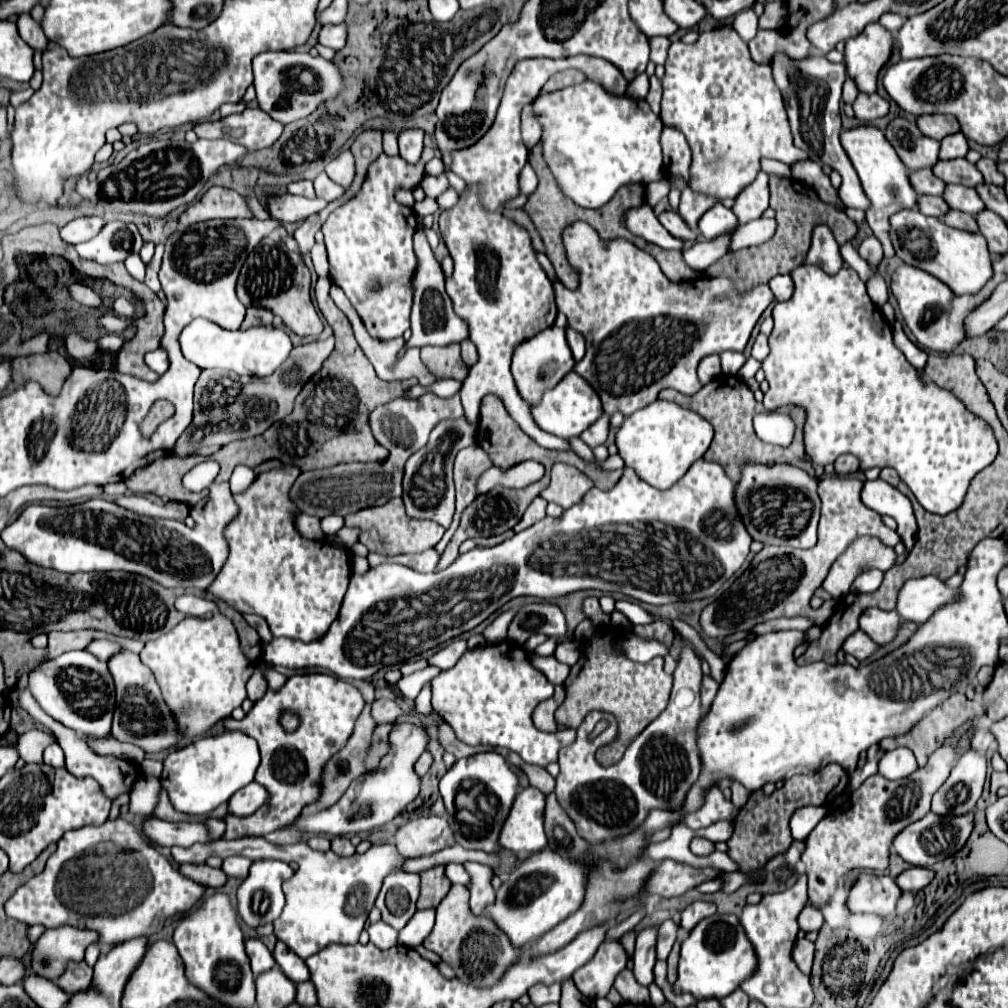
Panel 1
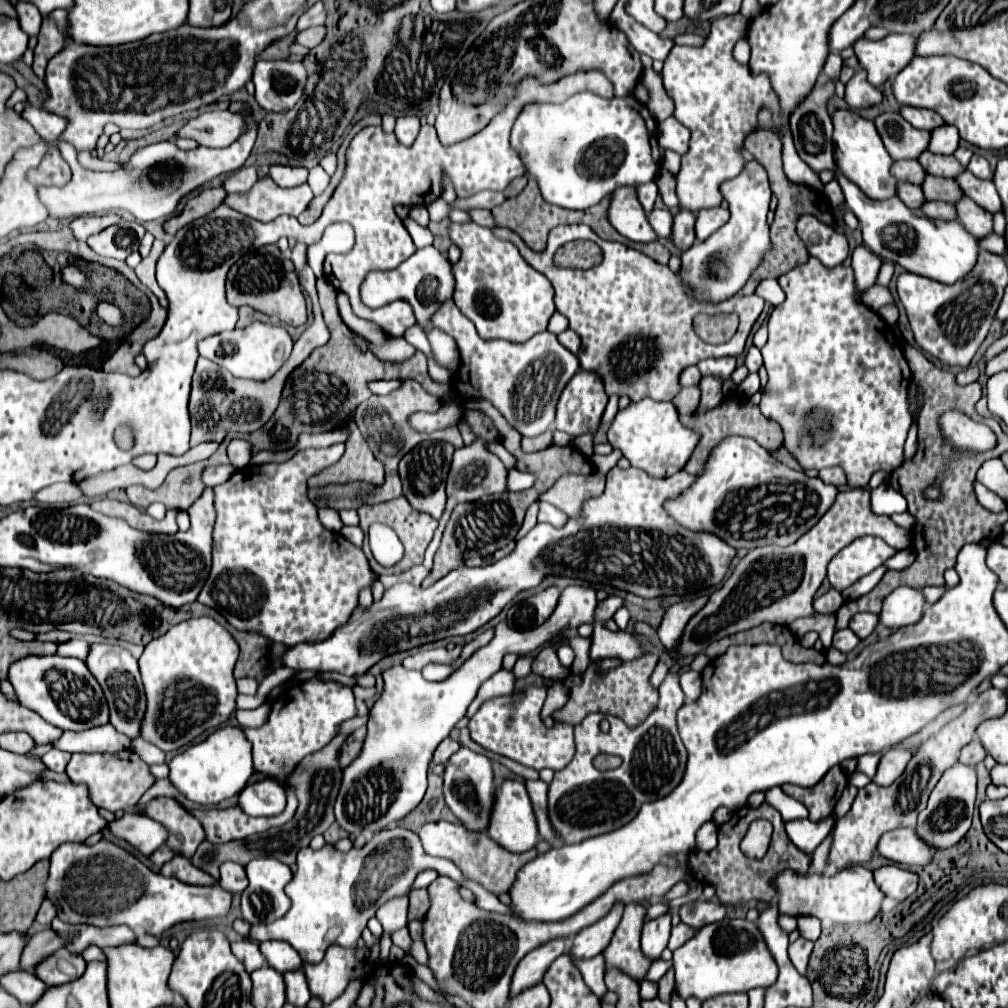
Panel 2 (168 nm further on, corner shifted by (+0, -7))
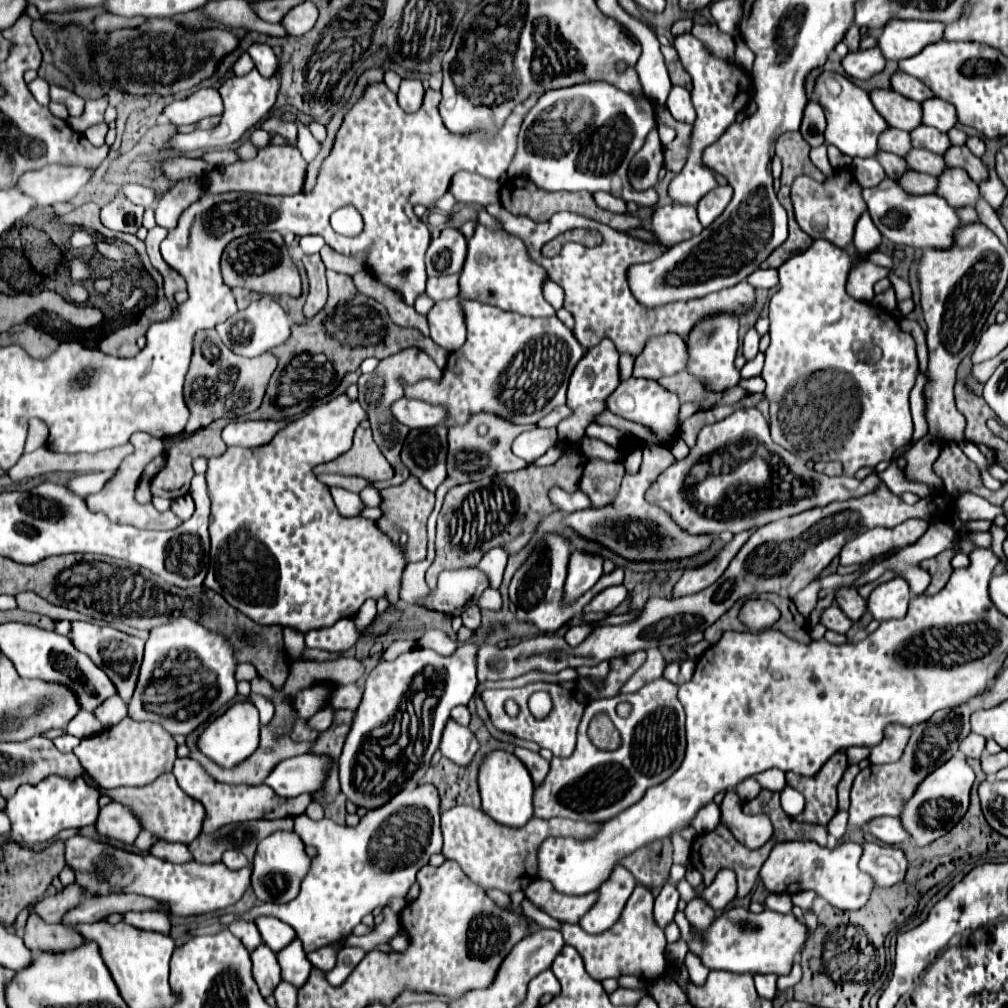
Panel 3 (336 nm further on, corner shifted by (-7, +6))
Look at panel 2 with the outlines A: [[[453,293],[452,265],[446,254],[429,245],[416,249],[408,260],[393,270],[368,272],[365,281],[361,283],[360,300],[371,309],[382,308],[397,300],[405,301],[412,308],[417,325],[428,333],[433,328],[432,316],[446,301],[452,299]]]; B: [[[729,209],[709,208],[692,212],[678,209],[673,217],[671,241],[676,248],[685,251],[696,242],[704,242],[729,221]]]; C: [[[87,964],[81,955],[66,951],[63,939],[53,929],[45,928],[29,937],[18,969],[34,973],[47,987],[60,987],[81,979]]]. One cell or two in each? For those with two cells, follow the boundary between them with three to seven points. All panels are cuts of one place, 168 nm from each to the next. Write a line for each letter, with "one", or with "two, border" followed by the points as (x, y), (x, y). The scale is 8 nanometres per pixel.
A: one
B: two, border (696, 213), (694, 232), (697, 241)
C: two, border (62, 945), (47, 956), (34, 969), (34, 972)

